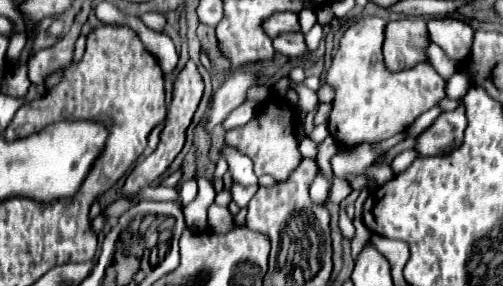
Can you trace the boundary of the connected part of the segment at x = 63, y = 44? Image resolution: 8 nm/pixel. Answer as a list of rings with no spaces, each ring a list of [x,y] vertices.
[[[70,31],[66,37],[62,37],[54,47],[36,51],[34,57],[28,61],[28,79],[32,85],[44,85],[46,77],[52,73],[66,69],[72,63],[74,43],[78,39],[76,31]]]

